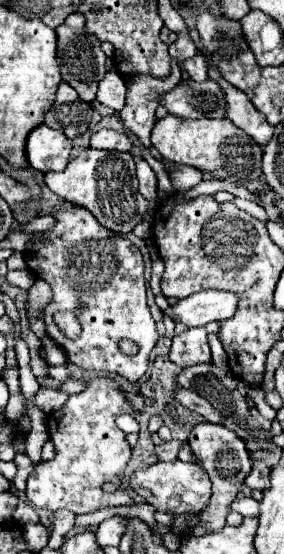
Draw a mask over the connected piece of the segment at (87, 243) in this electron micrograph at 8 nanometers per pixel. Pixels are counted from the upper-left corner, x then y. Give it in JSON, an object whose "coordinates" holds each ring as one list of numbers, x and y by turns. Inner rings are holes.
{"coordinates":[[66,202,62,210,54,212,58,224,48,232,48,242,32,248,32,258,28,266,42,274,54,292,52,304,44,310,46,332,52,336,60,348,64,348,70,362,80,368,106,370,112,374,120,374,130,382,136,382,148,368,148,356,158,342,156,322,146,304,146,280,144,280,144,258,140,250,126,238,114,236,112,230,102,228,98,220,82,206],[80,280,88,280,90,284,104,284,94,290,82,290],[84,302,84,308,78,310,76,304],[56,312,74,312,82,324,82,332,78,340,70,340,56,326],[122,338,134,340,138,346,136,356,124,356,118,350,118,342]]}

